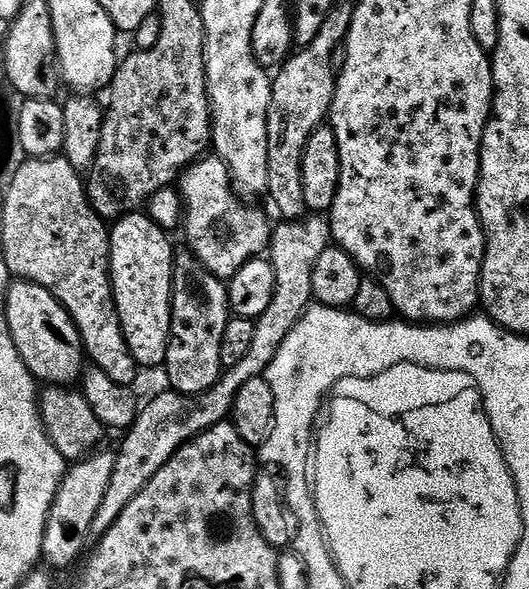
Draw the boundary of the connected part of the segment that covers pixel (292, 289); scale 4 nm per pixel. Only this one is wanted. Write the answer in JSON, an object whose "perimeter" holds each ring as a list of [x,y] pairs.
{"perimeter":[[[319,214],[279,223],[281,224],[274,225],[269,249],[269,259],[275,268],[273,302],[269,302],[269,310],[265,310],[265,314],[261,314],[255,321],[253,343],[250,346],[249,354],[237,366],[226,369],[220,375],[218,382],[204,395],[204,401],[200,397],[166,390],[167,392],[153,396],[147,402],[150,408],[183,408],[183,428],[187,428],[187,432],[198,431],[199,426],[195,420],[199,418],[207,420],[206,425],[211,427],[224,423],[230,417],[239,390],[253,377],[263,376],[266,373],[273,358],[277,356],[281,342],[285,342],[285,338],[289,338],[293,326],[297,326],[299,319],[307,313],[307,309],[313,303],[311,295],[313,266],[317,266],[317,258],[321,258],[321,254],[332,243],[331,225]]]}

